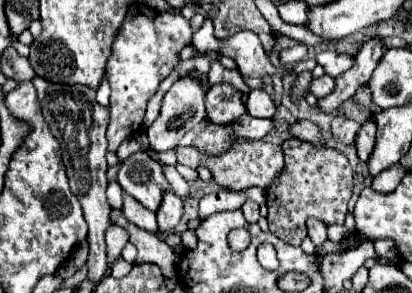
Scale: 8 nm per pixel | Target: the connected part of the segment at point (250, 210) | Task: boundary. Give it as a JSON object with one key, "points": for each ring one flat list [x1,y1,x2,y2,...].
{"points":[[245,201,243,207,241,207,241,211,243,211,243,215,245,215,245,219,247,219,249,223,257,223,257,219,259,219,259,205,257,205,257,203]]}

